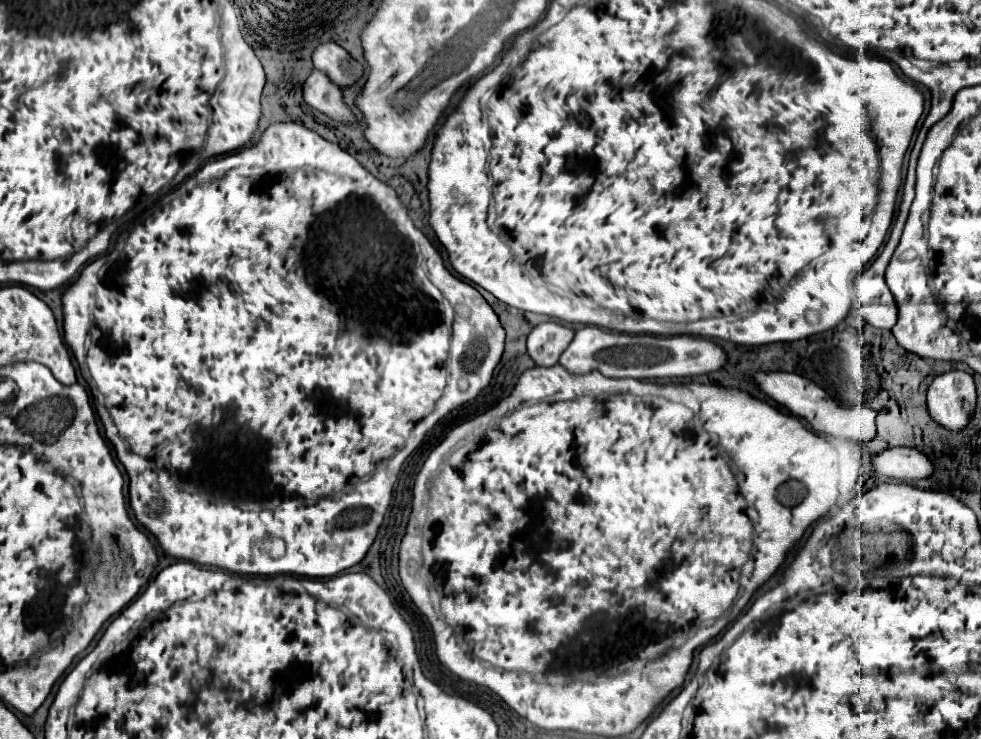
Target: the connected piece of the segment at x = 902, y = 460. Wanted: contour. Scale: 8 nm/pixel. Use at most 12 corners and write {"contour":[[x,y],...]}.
{"contour":[[890,448],[874,456],[880,476],[896,482],[934,474],[916,448]]}

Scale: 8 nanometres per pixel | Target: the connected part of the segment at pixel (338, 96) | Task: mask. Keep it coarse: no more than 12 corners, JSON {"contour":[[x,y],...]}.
{"contour":[[314,70],[304,102],[342,124],[356,124],[340,86]]}

